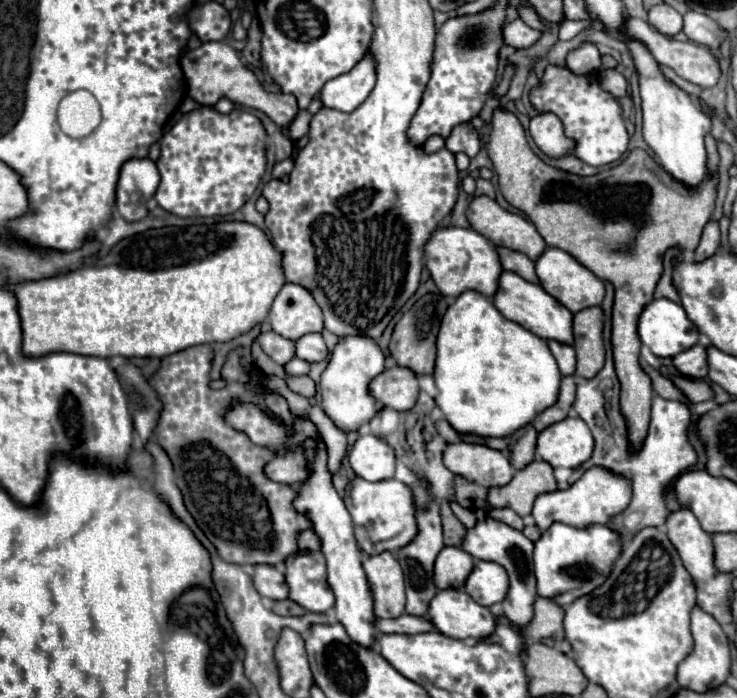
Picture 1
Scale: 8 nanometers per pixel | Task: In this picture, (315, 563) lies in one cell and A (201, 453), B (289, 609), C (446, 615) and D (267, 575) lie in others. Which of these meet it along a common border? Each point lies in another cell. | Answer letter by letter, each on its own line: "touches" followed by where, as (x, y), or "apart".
A: touches (287, 556)
B: touches (297, 603)
C: apart
D: touches (285, 581)

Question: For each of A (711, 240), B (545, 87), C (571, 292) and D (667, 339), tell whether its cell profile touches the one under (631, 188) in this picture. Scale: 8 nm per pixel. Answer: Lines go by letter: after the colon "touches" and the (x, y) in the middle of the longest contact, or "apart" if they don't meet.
A: touches (701, 233)
B: touches (619, 160)
C: touches (577, 261)
D: touches (636, 322)

